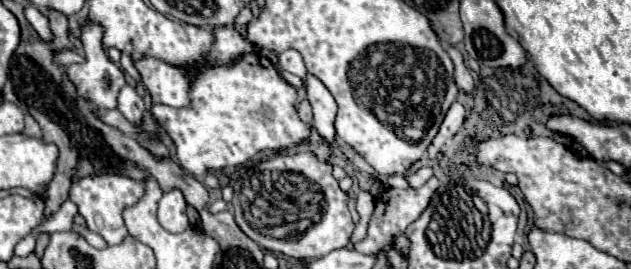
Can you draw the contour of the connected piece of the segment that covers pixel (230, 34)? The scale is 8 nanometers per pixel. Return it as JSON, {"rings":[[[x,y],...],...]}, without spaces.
{"rings":[[[222,26],[214,30],[214,42],[210,48],[210,60],[214,64],[232,64],[242,54],[252,52],[248,40],[234,30],[234,26]]]}

